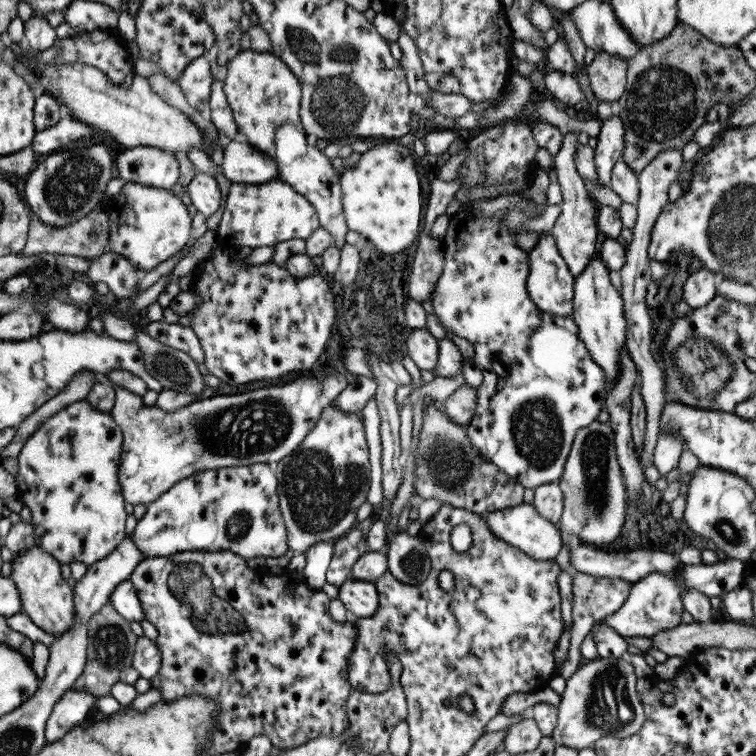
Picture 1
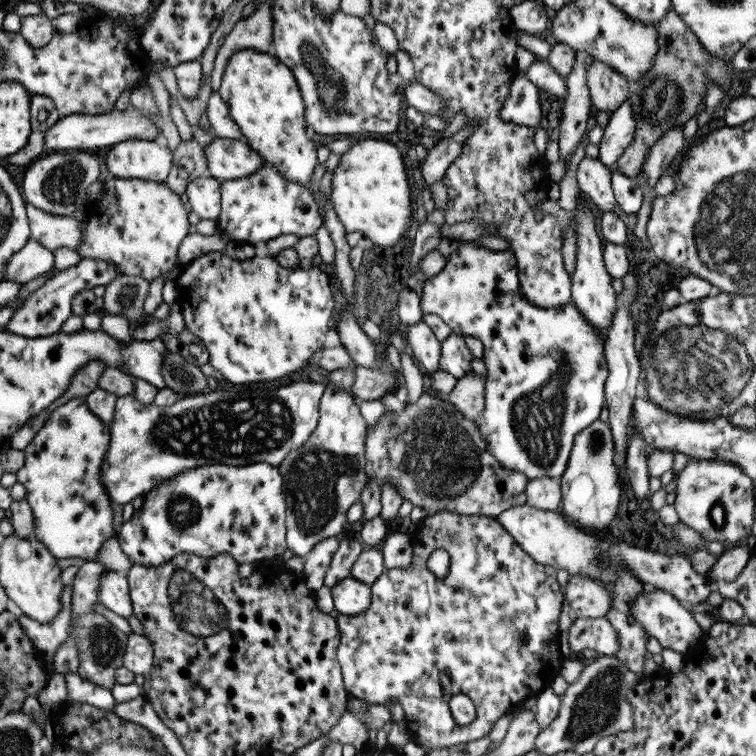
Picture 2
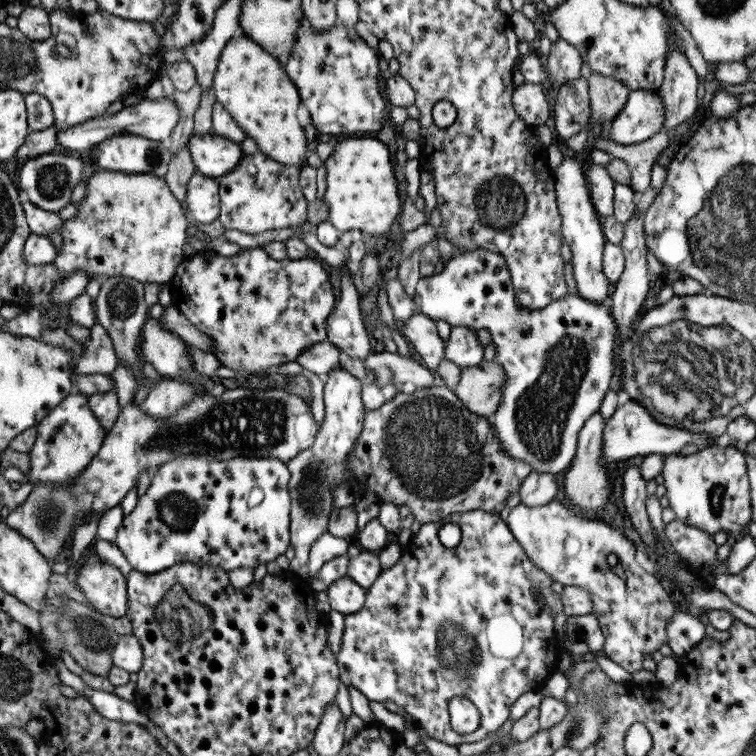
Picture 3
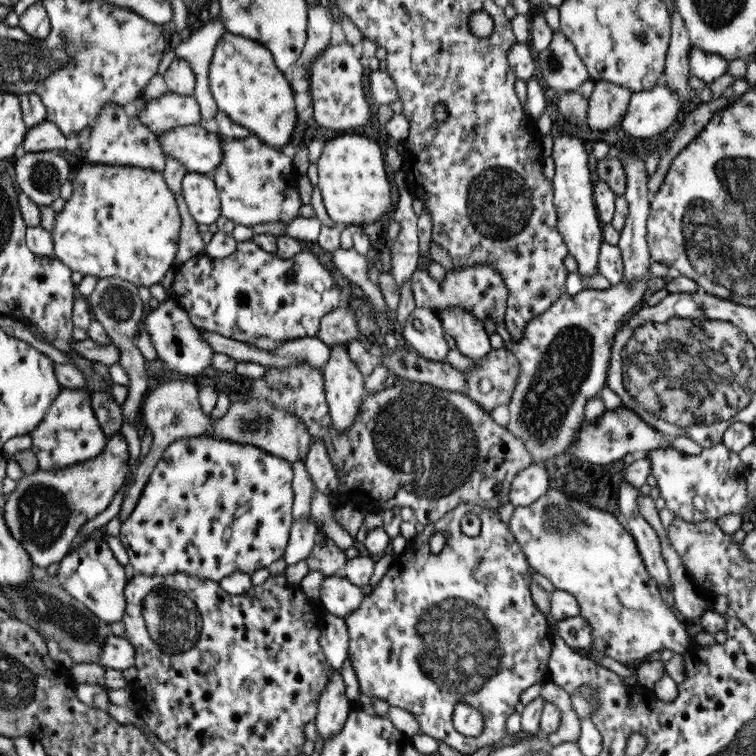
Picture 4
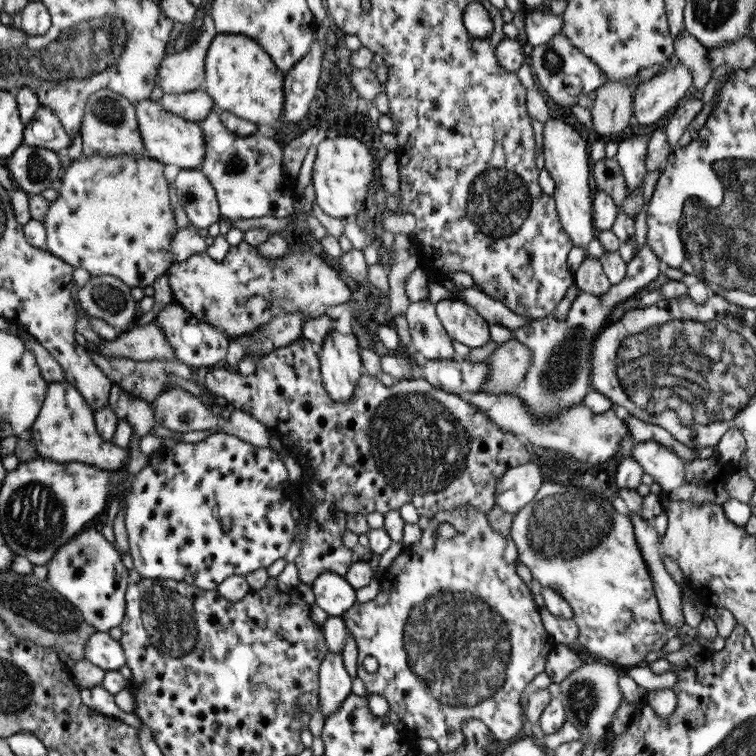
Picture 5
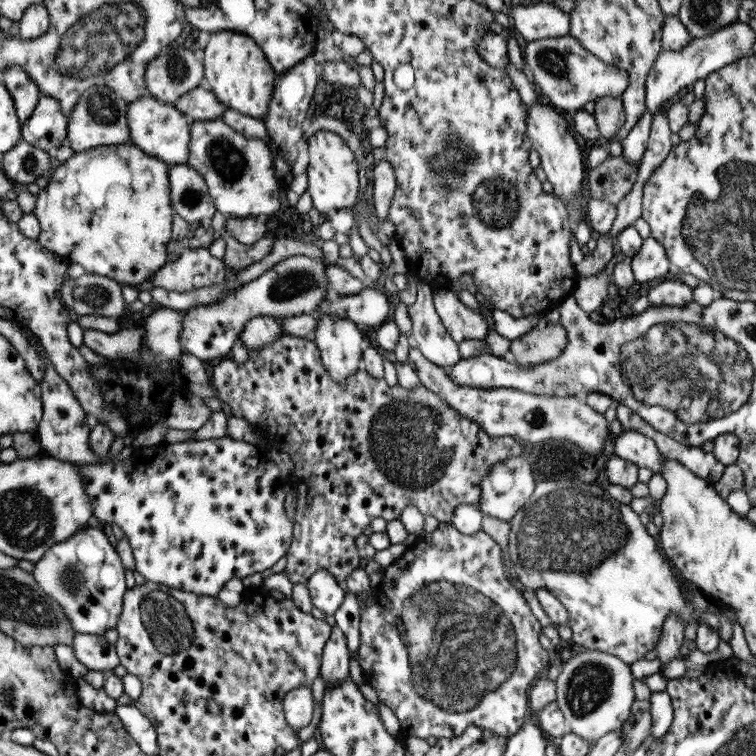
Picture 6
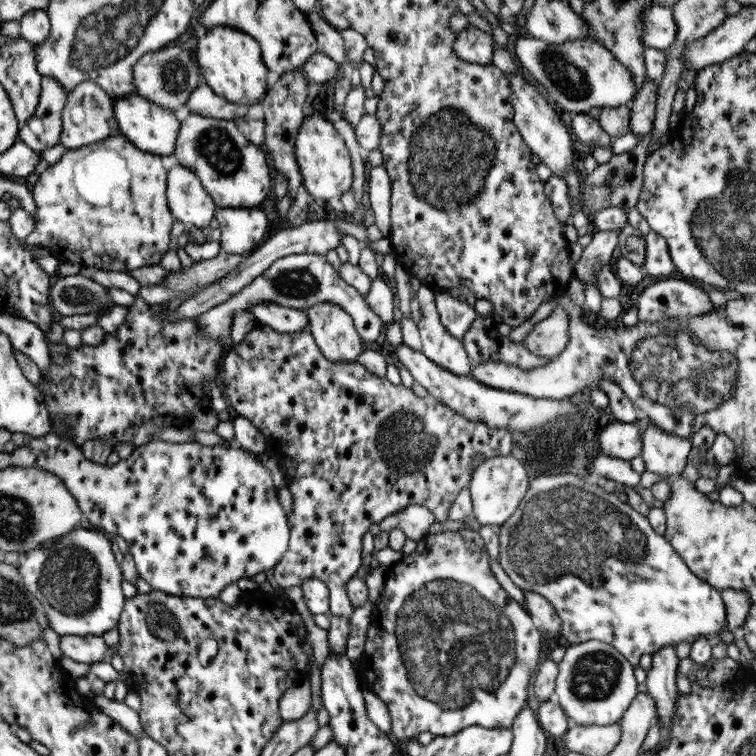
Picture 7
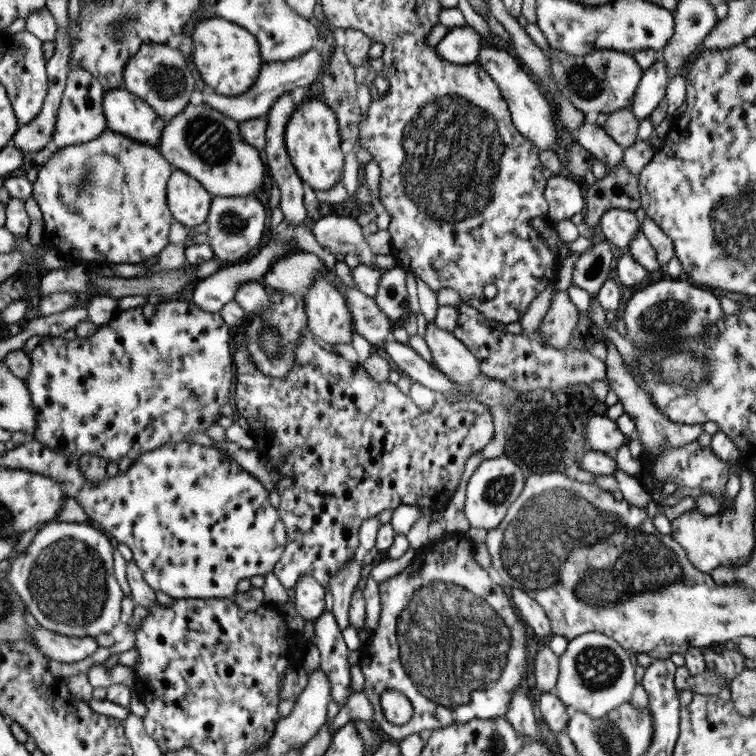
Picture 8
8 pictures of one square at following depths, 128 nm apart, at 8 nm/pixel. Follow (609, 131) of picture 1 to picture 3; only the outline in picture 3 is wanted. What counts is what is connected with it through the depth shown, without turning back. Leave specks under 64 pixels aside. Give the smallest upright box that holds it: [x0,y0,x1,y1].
[608,90,665,146]

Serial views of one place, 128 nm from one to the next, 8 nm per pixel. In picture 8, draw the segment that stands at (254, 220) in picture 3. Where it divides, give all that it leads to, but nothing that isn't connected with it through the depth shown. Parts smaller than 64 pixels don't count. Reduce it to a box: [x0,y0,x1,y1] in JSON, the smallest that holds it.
[157,103,266,196]

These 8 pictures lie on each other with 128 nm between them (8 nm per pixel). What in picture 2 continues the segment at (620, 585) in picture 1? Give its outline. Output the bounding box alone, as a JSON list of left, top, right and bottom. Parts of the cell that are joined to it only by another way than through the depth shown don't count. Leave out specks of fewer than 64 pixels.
[563,574,613,619]

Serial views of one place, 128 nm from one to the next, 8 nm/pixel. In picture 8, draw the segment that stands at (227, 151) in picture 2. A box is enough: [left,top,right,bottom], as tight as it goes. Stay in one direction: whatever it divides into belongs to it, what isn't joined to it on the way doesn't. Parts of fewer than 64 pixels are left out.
[102,88,167,147]

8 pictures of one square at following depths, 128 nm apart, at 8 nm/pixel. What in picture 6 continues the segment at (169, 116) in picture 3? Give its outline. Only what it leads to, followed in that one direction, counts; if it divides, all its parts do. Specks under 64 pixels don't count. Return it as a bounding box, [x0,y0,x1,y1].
[173,84,226,121]

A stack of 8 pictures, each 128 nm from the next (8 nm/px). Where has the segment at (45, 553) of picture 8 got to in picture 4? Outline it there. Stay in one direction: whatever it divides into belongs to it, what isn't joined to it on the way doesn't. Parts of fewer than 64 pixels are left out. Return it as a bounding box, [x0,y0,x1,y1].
[55,534,127,624]

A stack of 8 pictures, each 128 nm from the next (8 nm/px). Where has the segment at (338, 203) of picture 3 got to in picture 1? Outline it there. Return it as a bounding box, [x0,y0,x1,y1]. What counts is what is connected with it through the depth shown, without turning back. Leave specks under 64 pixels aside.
[340,142,425,255]

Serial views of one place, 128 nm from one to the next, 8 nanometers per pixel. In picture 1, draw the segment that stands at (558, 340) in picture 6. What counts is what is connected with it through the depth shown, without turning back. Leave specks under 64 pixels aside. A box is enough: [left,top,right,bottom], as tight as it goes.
[441,383,475,429]

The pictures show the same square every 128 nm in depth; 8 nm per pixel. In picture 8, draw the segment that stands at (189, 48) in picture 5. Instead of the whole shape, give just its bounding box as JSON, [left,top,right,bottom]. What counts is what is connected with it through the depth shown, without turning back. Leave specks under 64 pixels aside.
[122,44,199,118]

